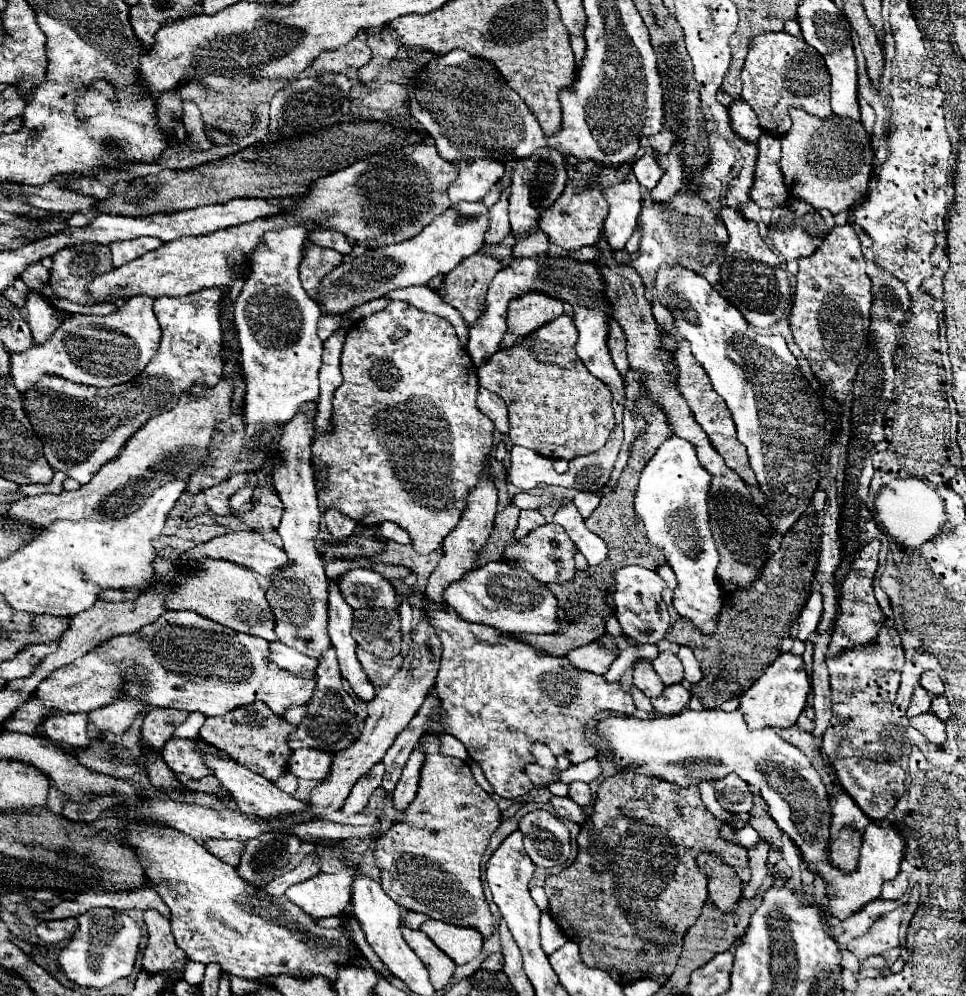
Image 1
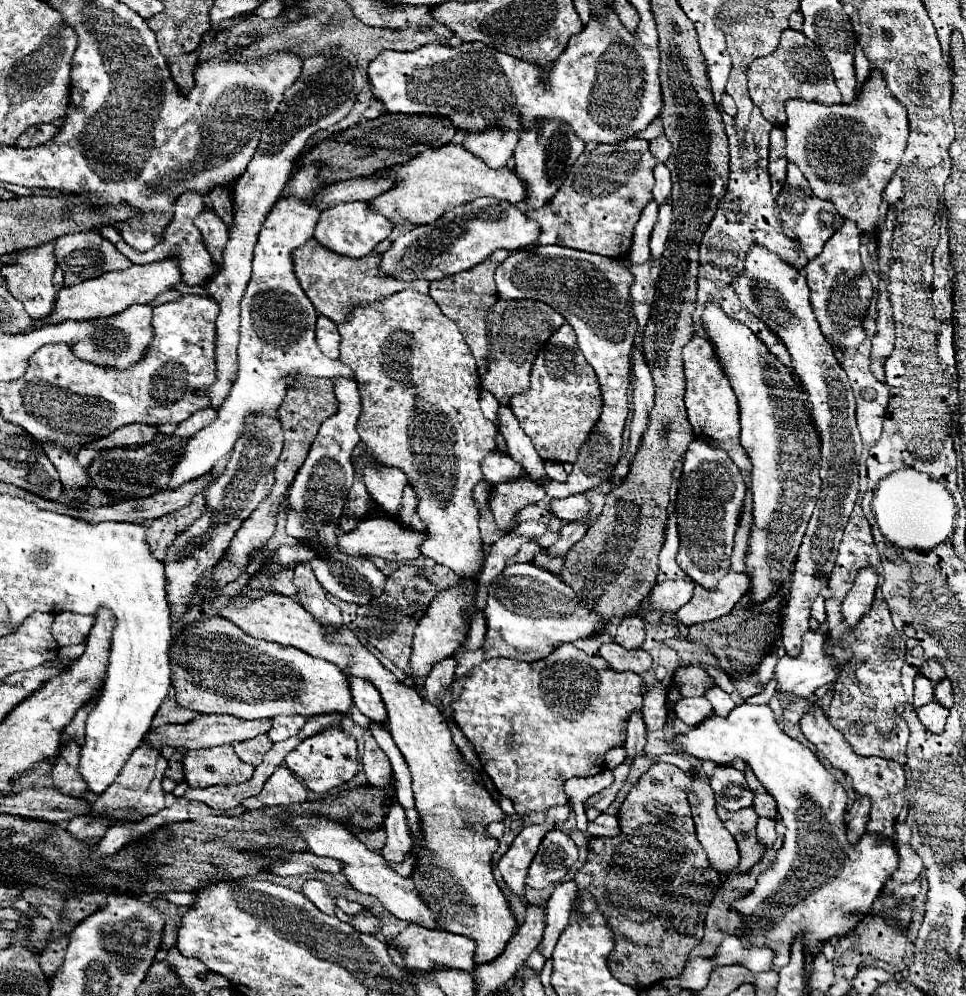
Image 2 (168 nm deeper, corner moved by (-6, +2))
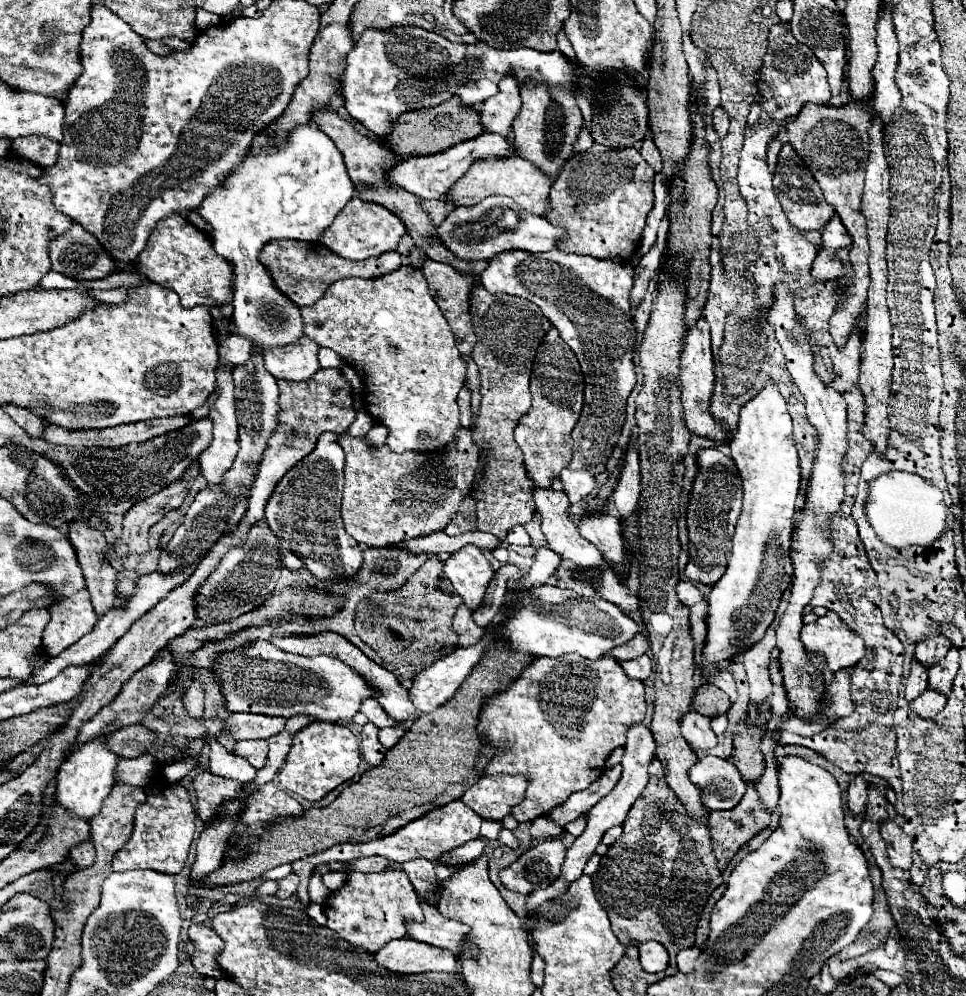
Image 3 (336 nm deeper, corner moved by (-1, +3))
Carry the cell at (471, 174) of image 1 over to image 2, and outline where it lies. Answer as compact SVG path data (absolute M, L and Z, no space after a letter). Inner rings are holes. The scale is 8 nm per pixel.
M501 127L487 129L487 133L469 133L463 139L463 145L481 157L489 167L499 169L505 167L507 159L513 155L515 145L519 141L519 131L509 131Z

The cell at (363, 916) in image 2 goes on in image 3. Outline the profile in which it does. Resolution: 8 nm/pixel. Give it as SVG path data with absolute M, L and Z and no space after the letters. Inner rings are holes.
M388 868L380 874L350 872L344 888L328 896L324 912L328 916L328 928L338 932L350 944L366 948L372 954L388 940L406 938L406 920L422 920L418 896L402 868Z

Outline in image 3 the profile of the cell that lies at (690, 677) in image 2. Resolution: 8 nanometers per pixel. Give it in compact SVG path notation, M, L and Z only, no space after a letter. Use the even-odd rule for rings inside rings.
M700 684L692 696L692 710L698 710L704 716L716 716L716 714L724 714L730 708L730 700L726 696L726 692L722 692L720 688L716 688L714 684Z

